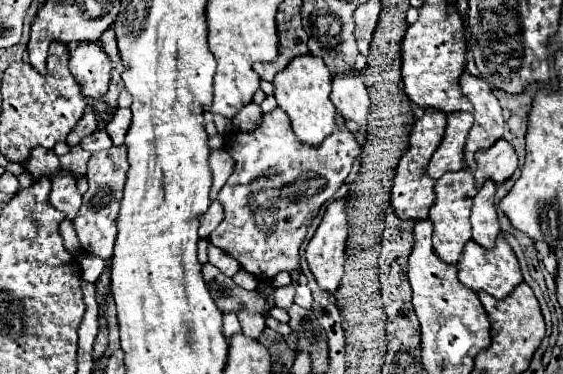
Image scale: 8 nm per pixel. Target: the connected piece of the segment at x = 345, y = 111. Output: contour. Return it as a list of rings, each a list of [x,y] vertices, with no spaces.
[[[348,72],[344,76],[334,76],[330,100],[346,122],[350,120],[360,126],[366,124],[370,112],[370,98],[360,74]]]

